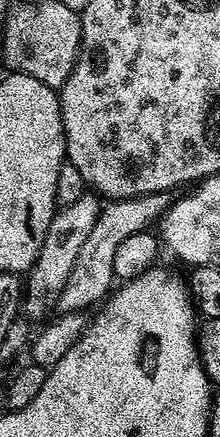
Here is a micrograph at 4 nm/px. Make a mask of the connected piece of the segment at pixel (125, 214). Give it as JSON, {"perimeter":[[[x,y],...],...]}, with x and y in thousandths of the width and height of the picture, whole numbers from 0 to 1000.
{"perimeter":[[[777,437],[695,439],[673,446],[614,449],[600,455],[500,458],[455,481],[441,515],[405,533],[368,579],[350,579],[350,600],[332,606],[332,625],[314,625],[314,643],[277,661],[259,686],[273,714],[382,714],[386,703],[427,705],[491,682],[514,650],[527,645],[518,625],[518,588],[536,563],[577,542],[641,535],[645,529],[700,522],[736,503],[741,490],[777,476],[786,446]]]}

